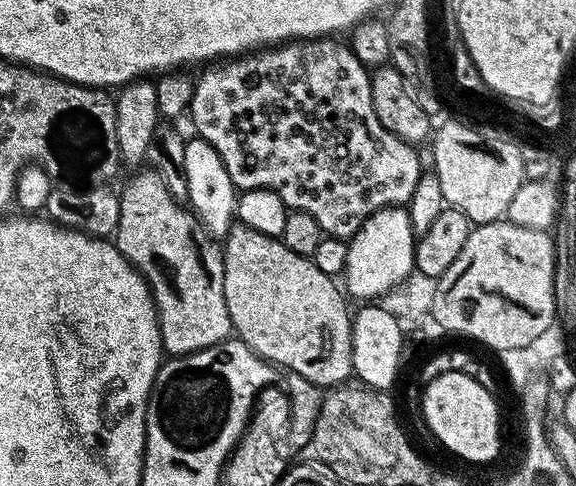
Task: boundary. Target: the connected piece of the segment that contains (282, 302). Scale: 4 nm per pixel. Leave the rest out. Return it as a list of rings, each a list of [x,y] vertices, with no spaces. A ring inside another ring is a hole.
[[[238,220],[232,223],[221,249],[226,308],[236,337],[272,365],[283,366],[286,371],[304,376],[318,386],[330,388],[348,381],[354,373],[352,315],[342,287],[335,284],[336,279],[317,268],[312,257],[299,255],[290,250],[282,239],[265,236]]]

